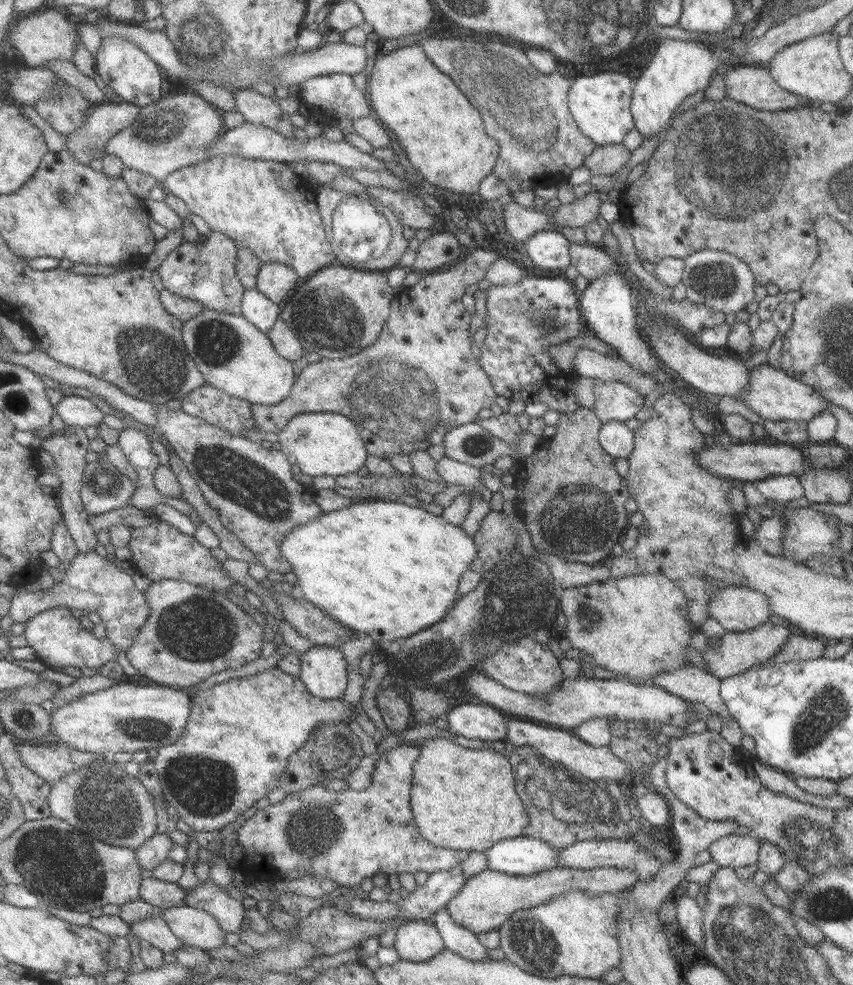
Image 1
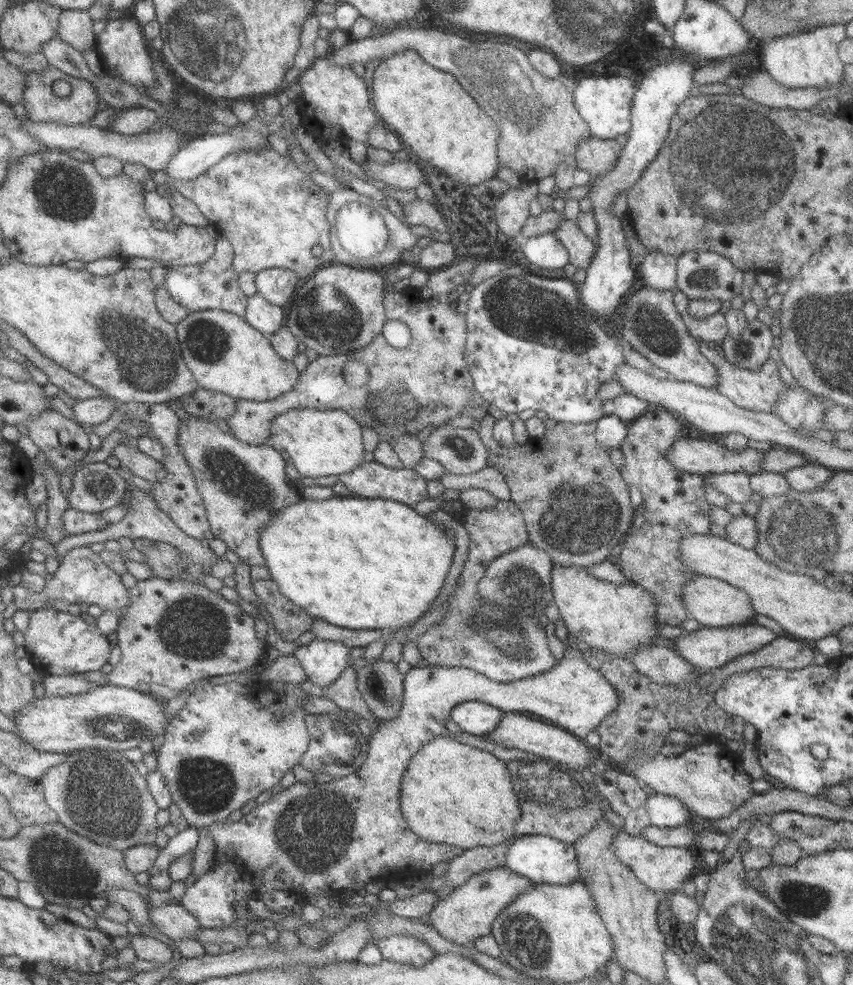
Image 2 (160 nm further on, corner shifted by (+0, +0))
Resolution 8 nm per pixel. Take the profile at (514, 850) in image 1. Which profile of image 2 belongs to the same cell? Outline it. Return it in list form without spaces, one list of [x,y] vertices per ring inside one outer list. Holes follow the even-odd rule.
[[[549,835],[514,836],[507,847],[504,867],[533,883],[567,886],[578,878],[578,862],[572,844],[561,842]]]

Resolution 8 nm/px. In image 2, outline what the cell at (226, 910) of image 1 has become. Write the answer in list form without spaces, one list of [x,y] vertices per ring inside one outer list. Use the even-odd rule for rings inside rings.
[[[567,645],[565,652],[563,652],[563,658],[558,660],[551,670],[545,670],[541,674],[535,674],[531,678],[521,678],[521,680],[513,680],[513,682],[507,682],[507,684],[501,684],[501,682],[493,682],[489,678],[483,677],[481,674],[474,672],[473,670],[460,667],[442,667],[439,665],[427,665],[427,666],[416,666],[411,667],[410,670],[405,674],[402,687],[402,703],[401,708],[398,710],[397,716],[392,719],[381,720],[375,731],[371,732],[368,738],[368,750],[366,760],[362,762],[362,766],[359,769],[355,769],[350,775],[345,775],[337,779],[331,780],[329,783],[321,783],[316,781],[311,782],[300,782],[295,781],[287,788],[282,788],[278,793],[270,796],[264,803],[253,806],[250,805],[244,810],[243,816],[234,823],[228,823],[227,821],[217,821],[212,822],[210,825],[201,827],[197,829],[198,834],[208,834],[210,836],[211,842],[214,844],[214,859],[213,866],[211,866],[203,875],[198,876],[191,885],[186,887],[185,894],[180,899],[180,905],[185,907],[185,910],[192,914],[201,927],[225,927],[229,926],[232,921],[235,922],[236,914],[233,909],[233,902],[235,900],[245,900],[260,898],[263,893],[269,893],[269,891],[274,891],[275,893],[281,893],[285,898],[291,897],[295,893],[303,893],[312,895],[315,897],[327,897],[330,892],[335,890],[343,891],[354,891],[361,893],[365,882],[369,882],[371,878],[375,876],[387,876],[389,872],[409,872],[409,874],[417,874],[421,870],[430,872],[431,868],[439,862],[447,863],[453,857],[460,855],[462,853],[462,848],[457,848],[455,846],[449,846],[444,844],[432,844],[429,841],[420,839],[415,836],[410,828],[406,825],[406,820],[402,817],[402,812],[399,804],[399,791],[400,782],[402,779],[402,774],[405,772],[408,762],[411,758],[421,749],[423,744],[429,743],[432,738],[441,736],[445,734],[445,722],[450,719],[450,712],[453,707],[460,702],[465,701],[479,701],[489,704],[489,706],[494,706],[503,713],[510,712],[518,714],[527,714],[533,718],[537,718],[539,721],[544,723],[549,723],[550,725],[562,728],[572,735],[579,737],[581,740],[584,736],[594,730],[594,728],[601,722],[602,718],[605,718],[606,714],[609,714],[610,710],[617,706],[618,696],[613,687],[609,685],[602,677],[600,677],[593,668],[589,668],[587,663],[581,658],[579,650]]]

